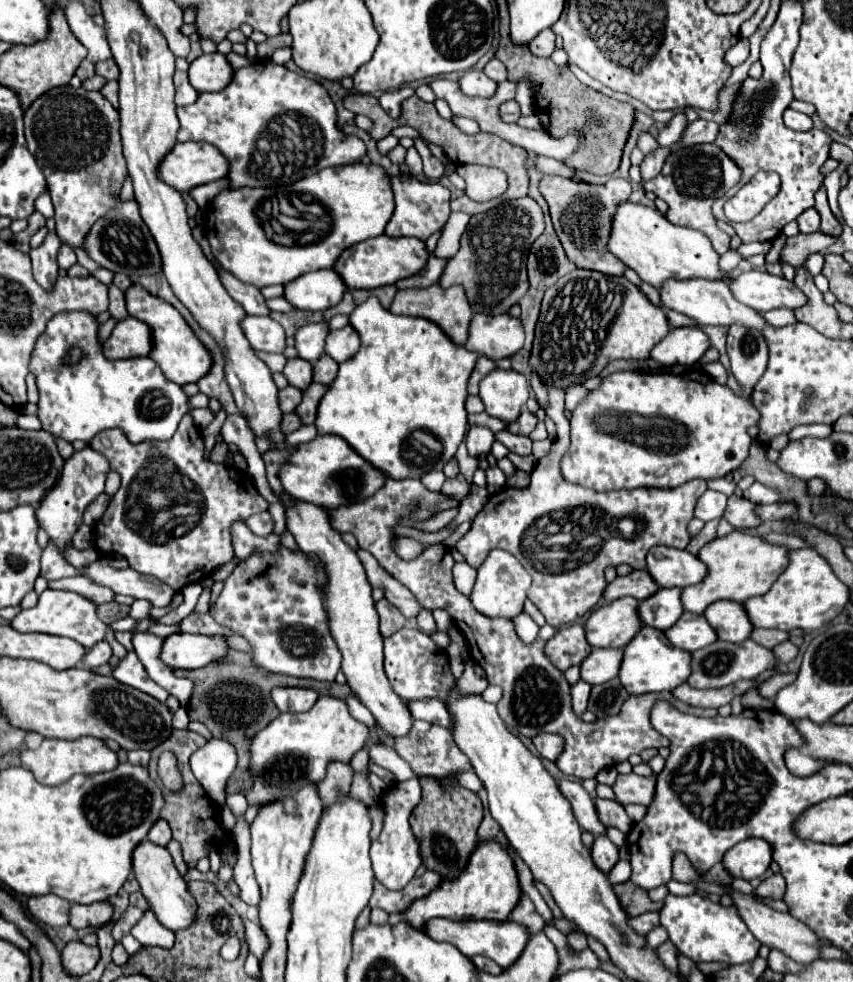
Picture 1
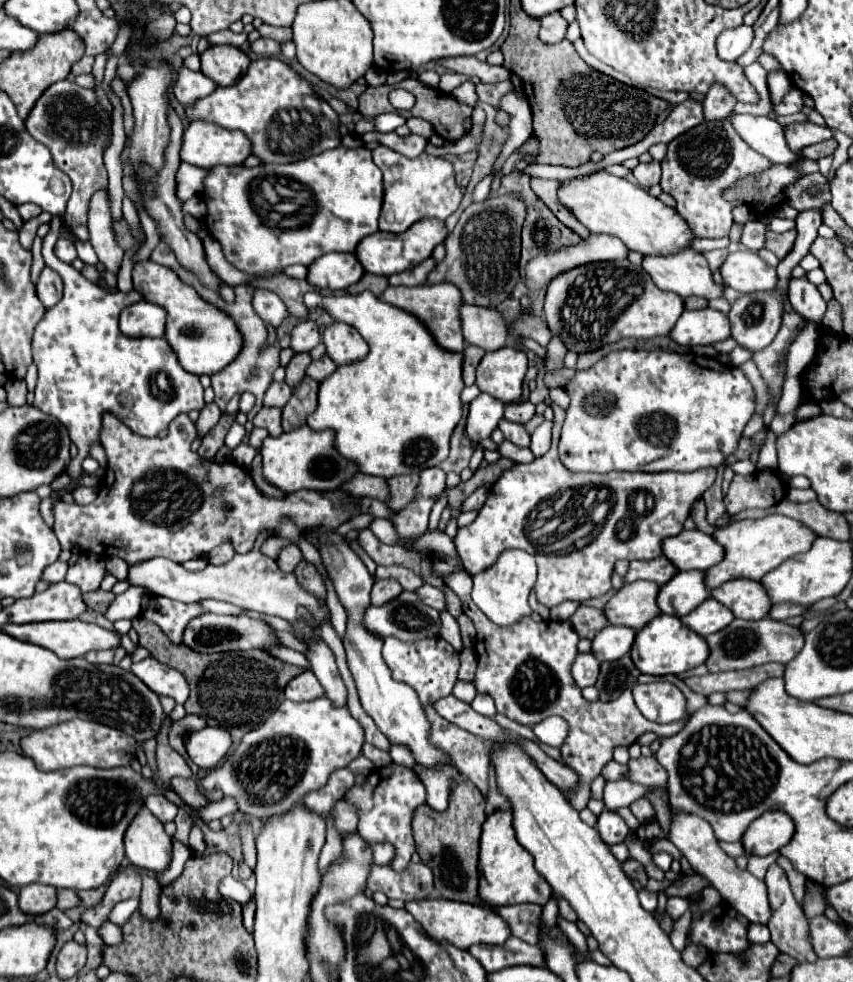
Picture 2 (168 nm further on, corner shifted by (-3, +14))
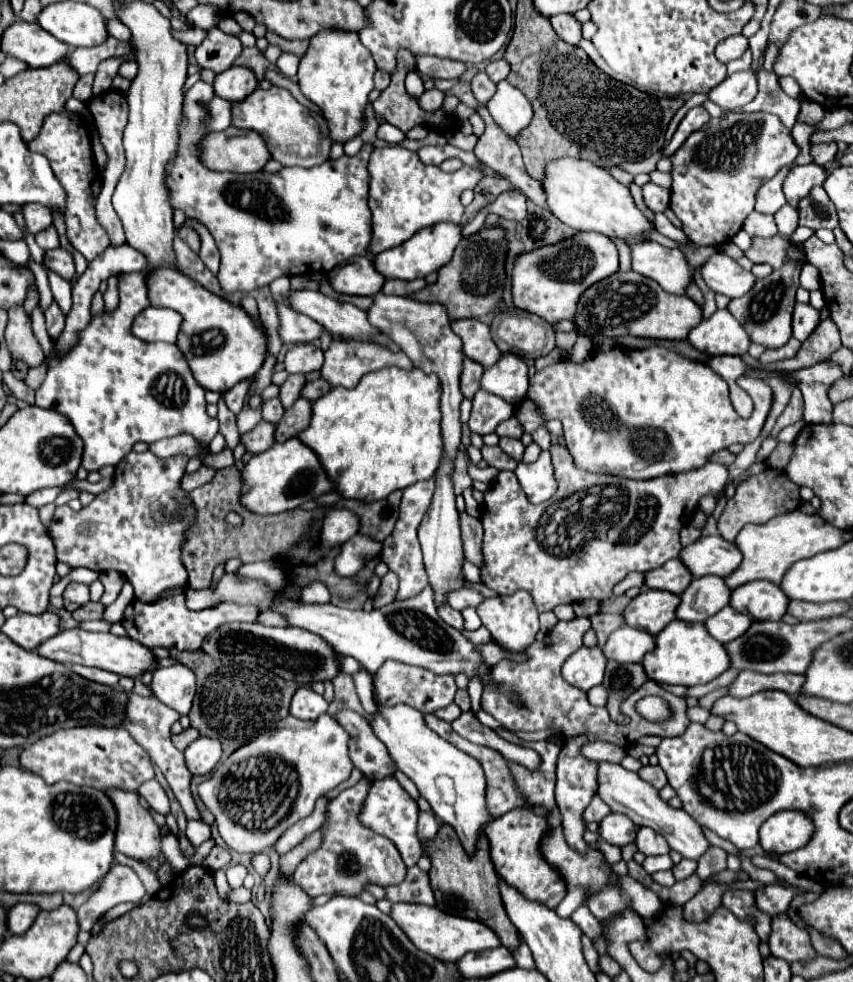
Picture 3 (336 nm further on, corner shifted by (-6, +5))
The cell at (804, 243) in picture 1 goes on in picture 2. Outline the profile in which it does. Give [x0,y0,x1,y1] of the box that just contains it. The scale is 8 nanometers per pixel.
[766,228,798,260]

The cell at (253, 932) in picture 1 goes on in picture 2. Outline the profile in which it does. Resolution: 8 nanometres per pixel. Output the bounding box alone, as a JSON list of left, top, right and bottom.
[220,876,252,906]

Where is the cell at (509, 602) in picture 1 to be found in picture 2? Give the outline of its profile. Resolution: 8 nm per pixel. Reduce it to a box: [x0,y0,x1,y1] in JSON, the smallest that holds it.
[472,550,536,626]

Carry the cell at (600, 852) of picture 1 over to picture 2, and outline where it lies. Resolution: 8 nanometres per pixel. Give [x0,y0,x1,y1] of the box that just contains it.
[596,810,630,846]

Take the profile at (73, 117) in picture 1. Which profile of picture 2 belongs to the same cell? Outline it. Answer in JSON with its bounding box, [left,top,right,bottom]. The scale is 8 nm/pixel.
[26,80,112,242]

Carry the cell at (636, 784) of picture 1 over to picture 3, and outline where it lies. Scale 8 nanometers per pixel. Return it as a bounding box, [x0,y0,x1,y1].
[639,765,667,789]

